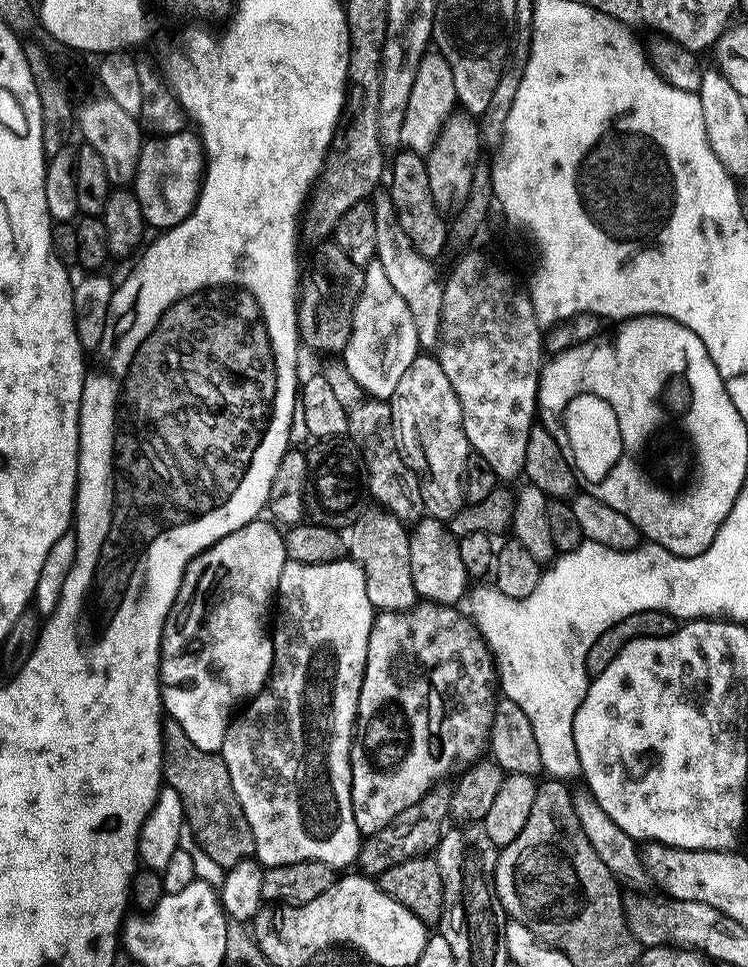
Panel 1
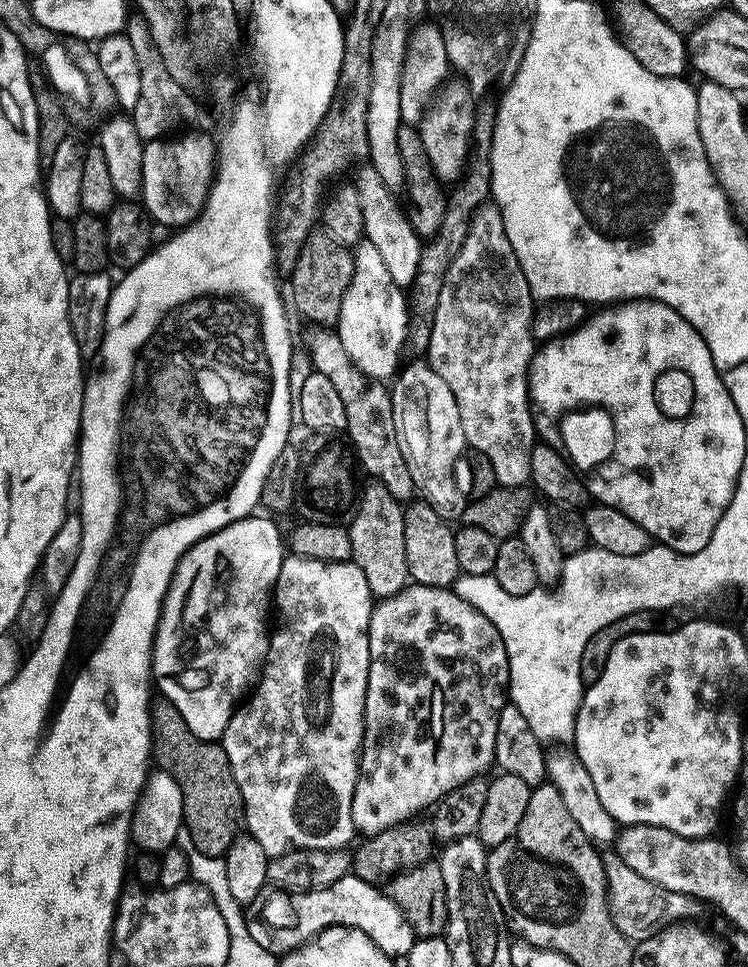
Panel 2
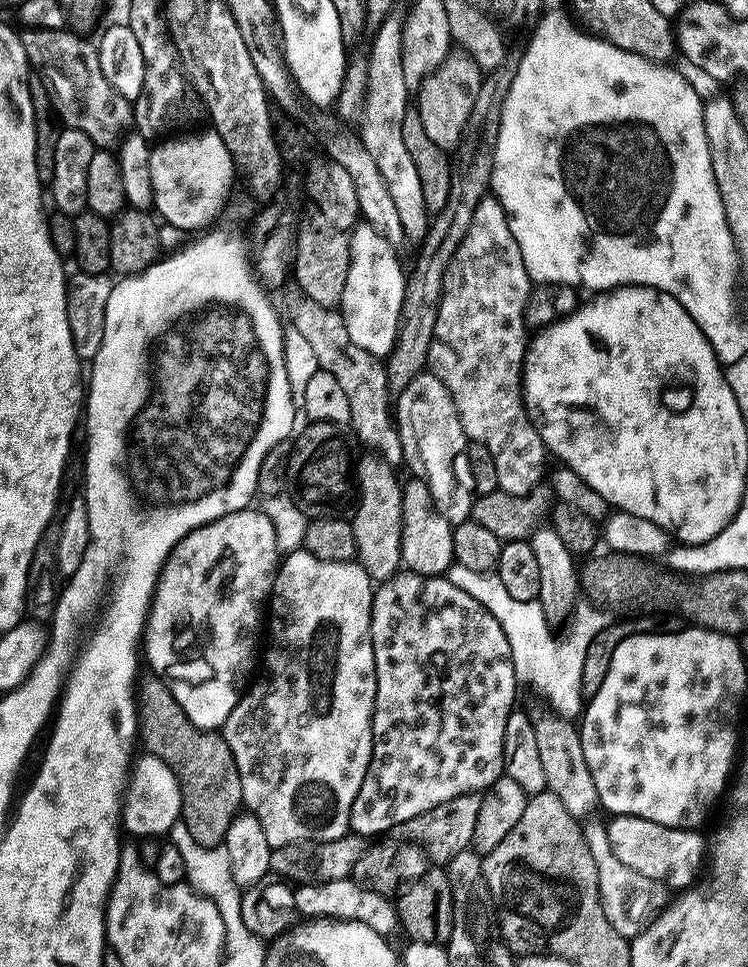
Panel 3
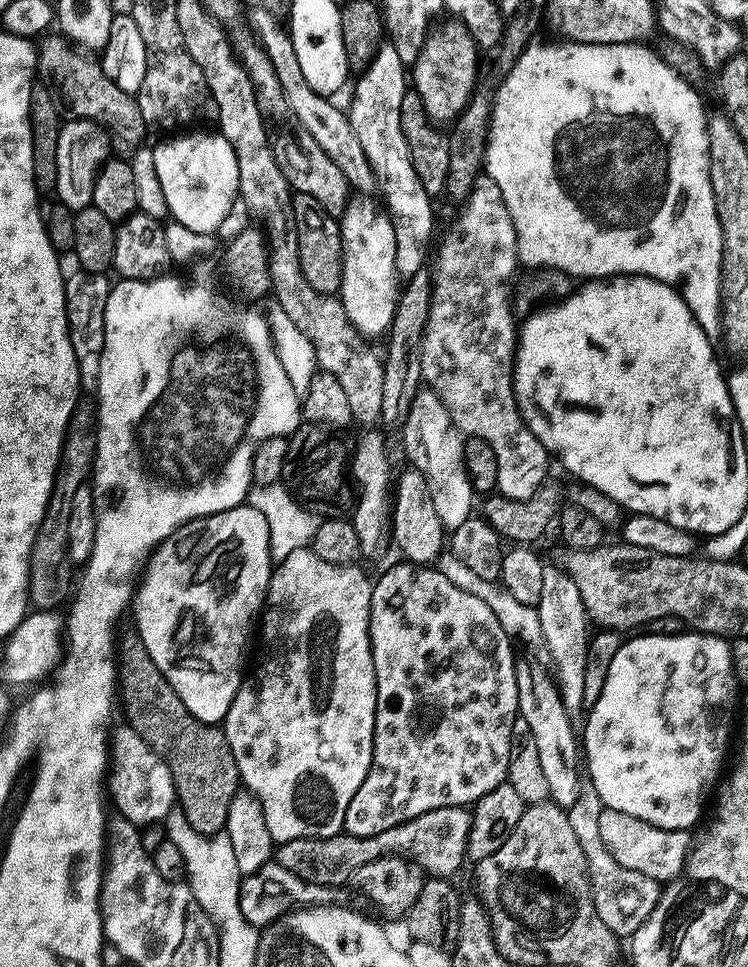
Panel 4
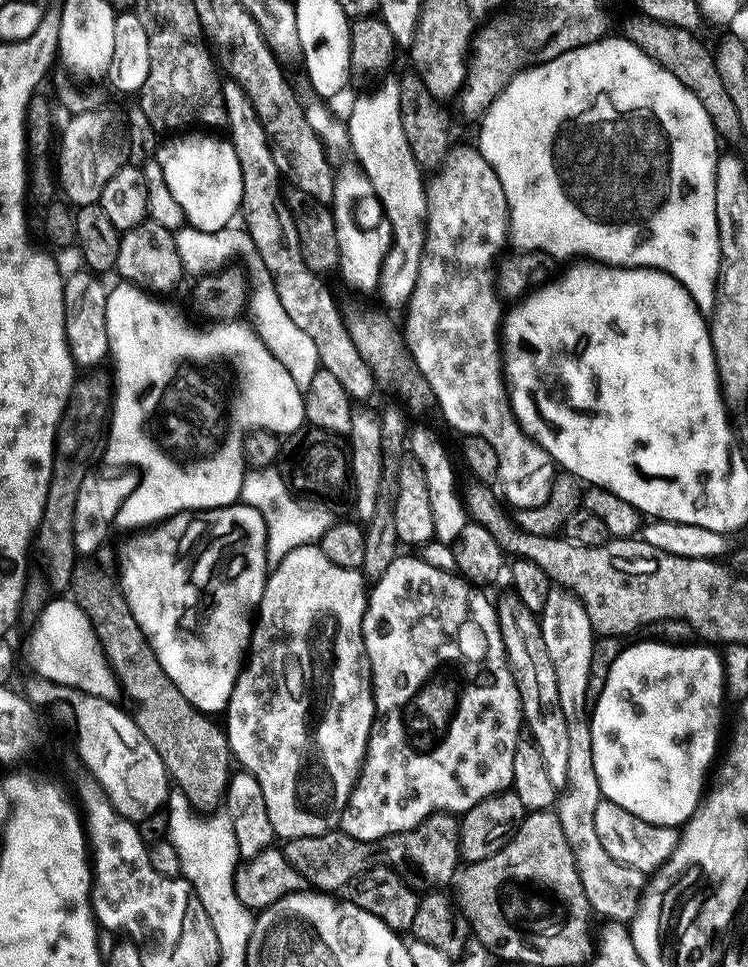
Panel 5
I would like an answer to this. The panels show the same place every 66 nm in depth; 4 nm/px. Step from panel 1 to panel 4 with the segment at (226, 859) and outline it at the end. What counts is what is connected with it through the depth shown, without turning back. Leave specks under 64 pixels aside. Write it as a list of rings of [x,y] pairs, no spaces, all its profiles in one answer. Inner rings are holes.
[[[139,638],[127,646],[130,646],[130,662],[132,664],[128,664],[130,670],[126,672],[126,676],[119,676],[119,689],[122,691],[122,702],[124,698],[124,708],[128,711],[128,720],[132,723],[129,724],[131,731],[138,733],[142,742],[146,742],[146,746],[150,746],[150,750],[154,750],[154,754],[158,754],[158,758],[162,758],[162,762],[166,762],[176,787],[176,804],[179,812],[186,818],[186,822],[190,822],[190,826],[194,826],[194,830],[198,834],[214,836],[216,833],[224,831],[226,818],[230,814],[230,802],[234,802],[237,792],[242,788],[240,771],[234,762],[230,742],[226,738],[223,727],[202,722],[198,718],[194,718],[194,714],[190,714],[190,710],[186,710],[186,702],[182,702],[182,698],[178,698],[174,686],[170,686],[170,682],[166,682],[162,670],[158,670],[158,666],[154,666],[146,646]]]

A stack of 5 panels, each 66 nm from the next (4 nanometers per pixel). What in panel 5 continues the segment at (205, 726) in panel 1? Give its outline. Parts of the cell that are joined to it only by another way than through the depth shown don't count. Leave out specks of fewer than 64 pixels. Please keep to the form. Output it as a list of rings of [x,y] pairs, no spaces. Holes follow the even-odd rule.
[[[242,502],[227,504],[221,508],[205,508],[193,513],[180,512],[179,515],[173,516],[163,521],[162,526],[139,535],[136,544],[132,544],[124,552],[124,570],[118,574],[118,584],[128,599],[128,609],[134,614],[138,626],[142,626],[142,634],[150,642],[162,670],[182,690],[182,694],[193,704],[199,712],[205,714],[223,713],[228,706],[228,699],[236,685],[236,678],[240,674],[242,661],[249,651],[252,642],[252,630],[254,627],[254,617],[257,615],[260,599],[264,593],[264,583],[268,581],[270,565],[266,558],[266,526],[262,522],[262,514]]]

